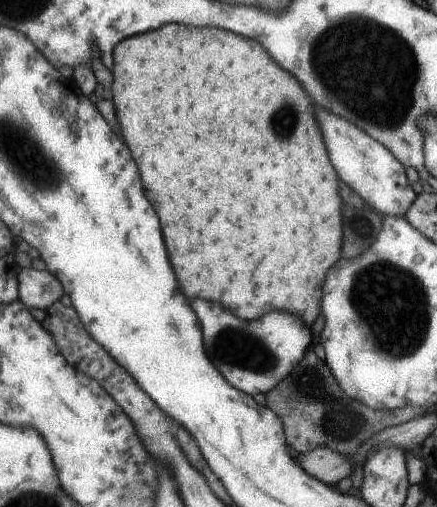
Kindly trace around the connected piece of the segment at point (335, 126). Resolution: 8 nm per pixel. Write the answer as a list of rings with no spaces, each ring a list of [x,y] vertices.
[[[316,111],[316,121],[324,135],[324,145],[330,163],[340,181],[352,187],[374,211],[382,216],[404,216],[407,207],[417,196],[407,184],[405,167],[375,139],[347,119],[332,115],[328,111]]]

